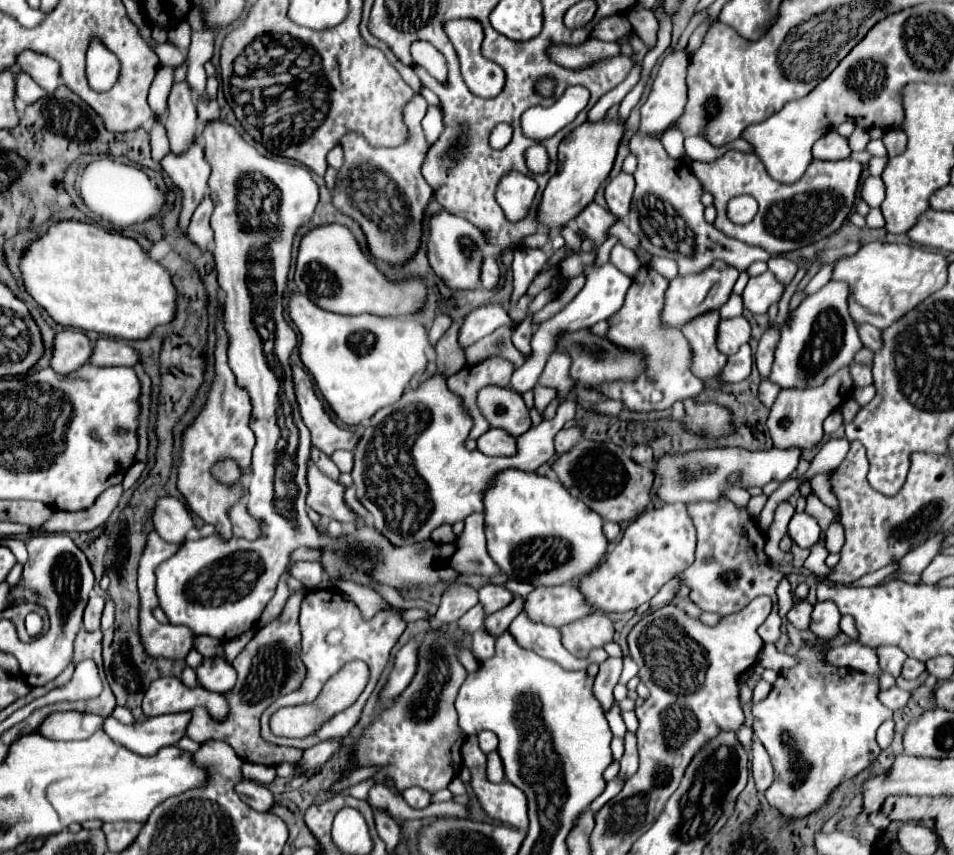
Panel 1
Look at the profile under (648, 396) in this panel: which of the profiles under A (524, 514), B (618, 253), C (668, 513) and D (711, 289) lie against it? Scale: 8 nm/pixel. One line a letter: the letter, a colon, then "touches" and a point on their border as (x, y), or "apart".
A: apart
B: touches (637, 270)
C: apart
D: touches (661, 311)

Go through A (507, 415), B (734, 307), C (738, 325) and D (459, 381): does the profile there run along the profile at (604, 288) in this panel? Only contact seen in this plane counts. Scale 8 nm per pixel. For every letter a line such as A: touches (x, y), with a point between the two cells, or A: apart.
A: touches (515, 391)
B: apart
C: apart
D: touches (510, 377)

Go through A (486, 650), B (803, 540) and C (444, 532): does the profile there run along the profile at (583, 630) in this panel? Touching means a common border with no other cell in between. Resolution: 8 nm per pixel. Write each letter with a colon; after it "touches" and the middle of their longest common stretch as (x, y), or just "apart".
A: apart
B: apart
C: apart

